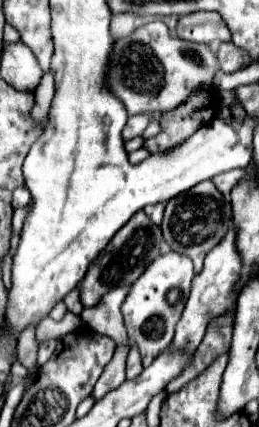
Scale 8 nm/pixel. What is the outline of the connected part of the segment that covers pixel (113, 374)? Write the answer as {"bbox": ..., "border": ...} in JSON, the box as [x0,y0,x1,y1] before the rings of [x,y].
{"bbox":[92,346,128,400],"border":[[[116,346],[114,358],[112,358],[110,364],[104,368],[100,380],[98,380],[96,386],[94,386],[94,392],[92,392],[94,400],[104,398],[104,394],[116,390],[116,388],[126,380],[126,374],[124,374],[124,360],[126,360],[126,356],[128,356],[128,348]]]}

